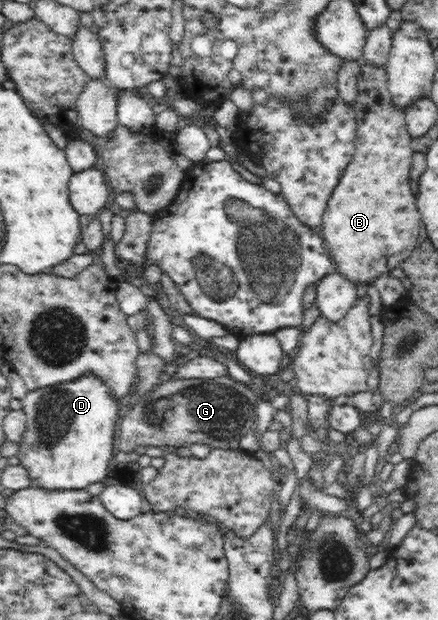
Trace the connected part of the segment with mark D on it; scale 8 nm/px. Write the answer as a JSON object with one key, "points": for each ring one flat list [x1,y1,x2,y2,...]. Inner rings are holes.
{"points":[[89,372,73,381,28,392,20,401,26,416,26,429,16,456,31,478,31,486,45,490,85,490,91,483,100,482,107,477,121,404,113,398,109,387,101,378]]}

